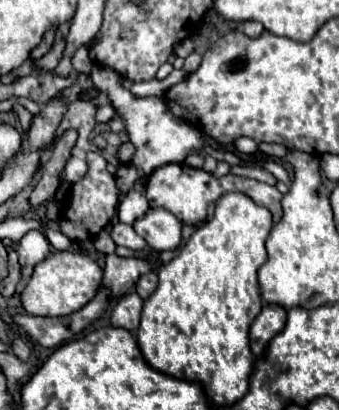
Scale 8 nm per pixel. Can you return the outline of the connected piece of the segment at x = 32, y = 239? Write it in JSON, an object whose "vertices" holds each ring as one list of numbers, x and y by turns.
{"vertices":[[28,231,18,243,18,257,22,267,22,281,26,283,32,277,36,263,40,263,50,253,50,243,40,231]]}

